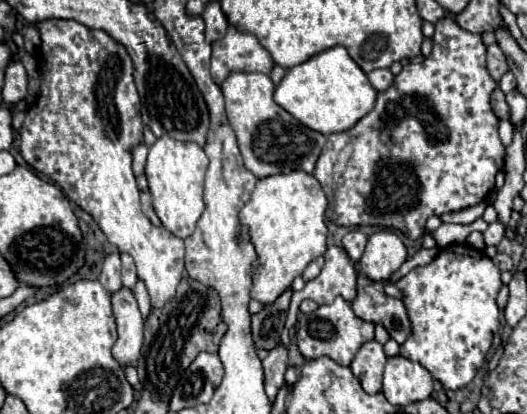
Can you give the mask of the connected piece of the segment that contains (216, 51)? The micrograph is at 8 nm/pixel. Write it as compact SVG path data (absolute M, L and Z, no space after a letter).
M229 27L225 37L215 41L211 47L211 77L217 87L221 87L223 79L231 73L271 73L275 65L271 55L253 35L241 33L235 27Z

